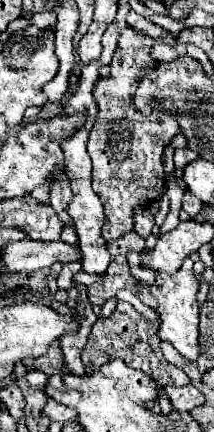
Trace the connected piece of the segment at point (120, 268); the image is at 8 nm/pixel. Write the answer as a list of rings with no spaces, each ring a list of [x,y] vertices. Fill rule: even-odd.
[[[118,255],[118,257],[114,257],[114,259],[110,261],[104,279],[100,279],[96,285],[88,287],[88,293],[90,293],[90,295],[96,295],[96,297],[102,297],[104,301],[108,301],[108,299],[112,299],[120,289],[130,290],[145,304],[149,285],[143,281],[136,281],[136,279],[132,277],[130,267],[128,267],[128,261],[126,261],[124,255]]]

